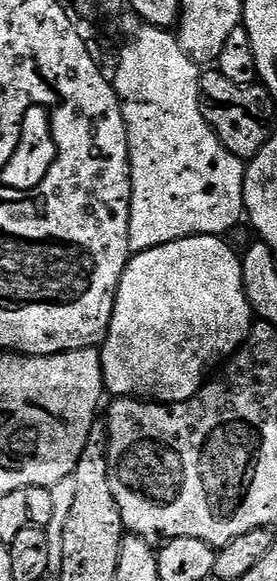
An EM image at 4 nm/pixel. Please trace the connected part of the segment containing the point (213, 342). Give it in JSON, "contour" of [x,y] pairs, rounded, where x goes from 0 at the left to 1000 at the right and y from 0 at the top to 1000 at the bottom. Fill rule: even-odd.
{"contour":[[[690,406],[487,435],[466,446],[426,492],[404,552],[357,601],[375,666],[408,683],[653,695],[718,678],[755,652],[751,633],[805,628],[877,596],[917,539],[881,503],[870,442],[816,415],[791,406]]]}

